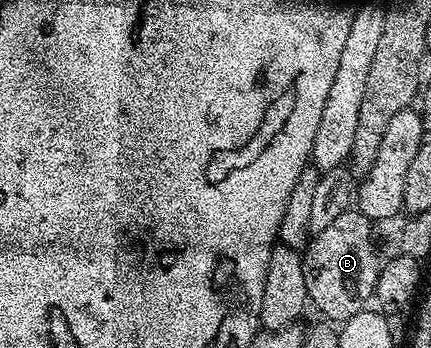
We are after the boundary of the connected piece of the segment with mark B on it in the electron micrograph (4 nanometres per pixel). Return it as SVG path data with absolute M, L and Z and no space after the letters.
M351 208L344 211L324 232L313 235L310 243L306 246L302 254L302 267L304 268L304 284L308 288L308 299L323 314L323 319L329 320L334 324L343 324L352 316L364 309L367 309L368 303L374 298L374 289L380 269L380 258L374 255L374 230L371 220L364 216L357 208Z

